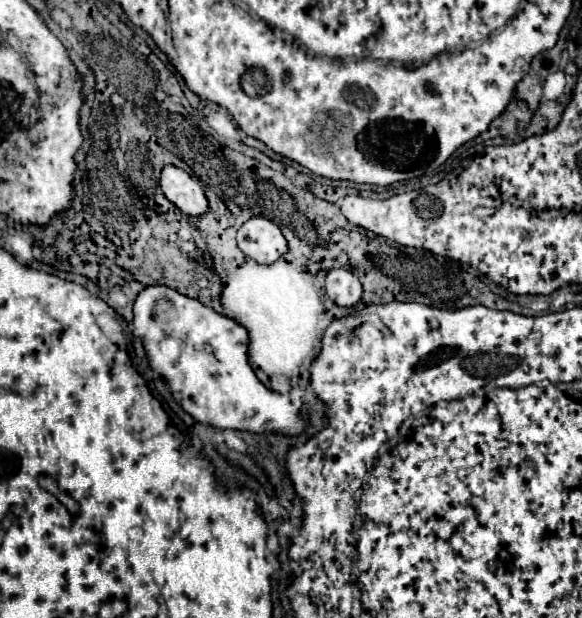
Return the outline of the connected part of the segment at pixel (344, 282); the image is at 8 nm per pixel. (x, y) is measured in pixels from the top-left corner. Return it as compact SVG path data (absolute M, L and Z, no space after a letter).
M332 269L326 275L326 295L340 307L352 307L362 297L362 285L350 271Z

